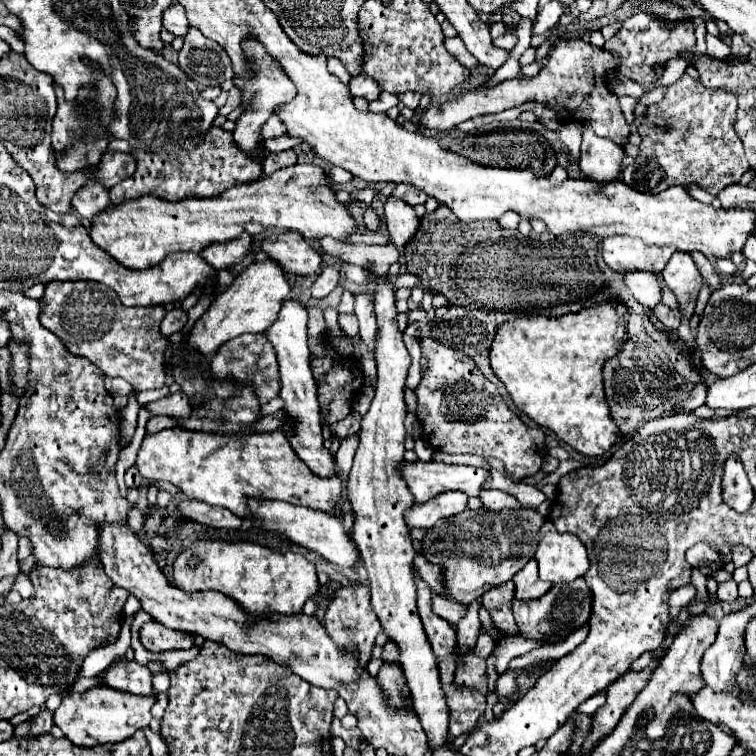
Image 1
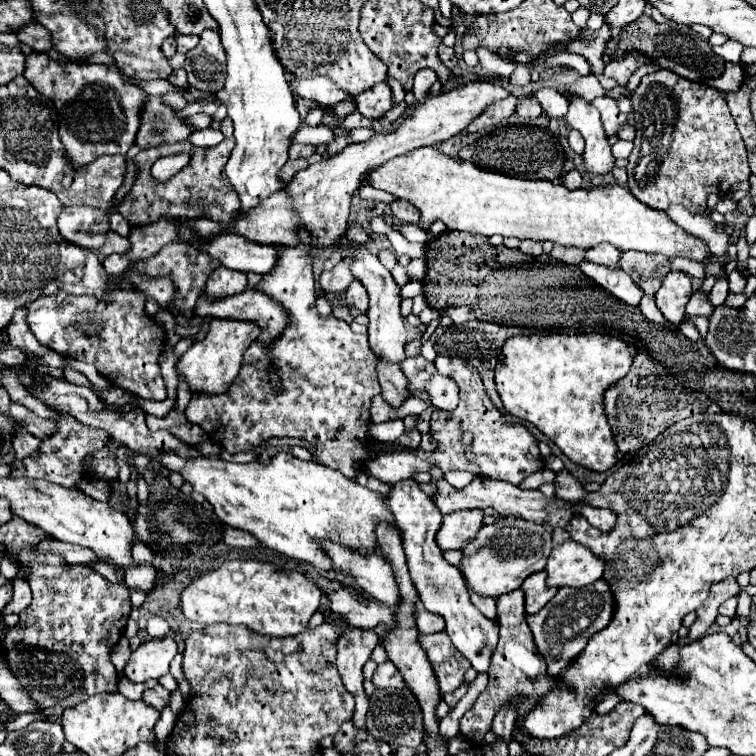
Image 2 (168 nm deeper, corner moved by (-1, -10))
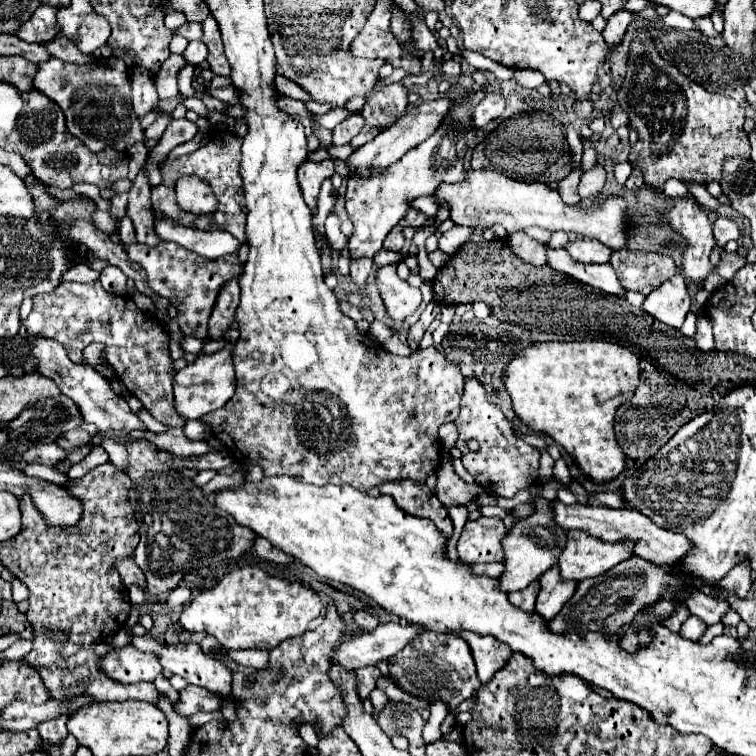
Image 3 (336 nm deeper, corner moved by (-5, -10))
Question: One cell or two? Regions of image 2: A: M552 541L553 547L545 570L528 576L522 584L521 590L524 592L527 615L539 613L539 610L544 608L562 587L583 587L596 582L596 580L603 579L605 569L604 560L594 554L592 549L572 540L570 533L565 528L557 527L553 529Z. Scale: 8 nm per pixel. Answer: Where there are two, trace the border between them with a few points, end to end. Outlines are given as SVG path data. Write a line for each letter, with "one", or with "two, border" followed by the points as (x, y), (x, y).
A: two, border (545, 570), (546, 581), (558, 589)

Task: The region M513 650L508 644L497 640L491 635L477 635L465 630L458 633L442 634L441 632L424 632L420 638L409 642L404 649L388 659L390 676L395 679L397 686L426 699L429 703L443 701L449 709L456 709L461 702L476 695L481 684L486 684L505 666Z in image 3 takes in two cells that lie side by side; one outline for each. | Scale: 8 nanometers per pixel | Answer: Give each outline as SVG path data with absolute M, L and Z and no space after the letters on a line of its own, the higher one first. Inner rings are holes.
M465 630L459 631L457 636L462 637L468 644L481 684L490 681L505 666L513 652L508 644L491 635L477 635Z
M424 632L420 638L409 642L389 658L388 662L390 676L395 679L397 686L429 703L443 701L449 709L456 709L461 702L475 696L481 685L471 650L457 633Z

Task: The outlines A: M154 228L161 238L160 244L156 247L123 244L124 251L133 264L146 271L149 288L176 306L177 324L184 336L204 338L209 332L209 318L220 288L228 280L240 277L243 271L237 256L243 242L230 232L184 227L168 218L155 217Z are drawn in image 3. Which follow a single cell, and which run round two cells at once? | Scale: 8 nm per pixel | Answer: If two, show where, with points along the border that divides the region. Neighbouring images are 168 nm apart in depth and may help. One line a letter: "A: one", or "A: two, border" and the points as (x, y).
A: two, border (161, 241), (175, 242), (208, 258), (227, 254), (236, 255)

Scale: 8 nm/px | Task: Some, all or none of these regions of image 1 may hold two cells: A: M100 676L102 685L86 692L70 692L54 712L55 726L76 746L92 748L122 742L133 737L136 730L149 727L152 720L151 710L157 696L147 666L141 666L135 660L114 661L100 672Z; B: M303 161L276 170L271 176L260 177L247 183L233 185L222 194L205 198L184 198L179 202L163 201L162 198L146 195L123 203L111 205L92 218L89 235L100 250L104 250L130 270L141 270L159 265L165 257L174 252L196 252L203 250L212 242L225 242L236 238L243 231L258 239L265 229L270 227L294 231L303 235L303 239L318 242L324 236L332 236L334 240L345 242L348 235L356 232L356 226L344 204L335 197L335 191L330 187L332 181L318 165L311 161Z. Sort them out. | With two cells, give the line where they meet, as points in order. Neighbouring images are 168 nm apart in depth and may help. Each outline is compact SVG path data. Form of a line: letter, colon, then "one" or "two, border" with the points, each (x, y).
A: two, border (102, 685), (121, 689), (124, 692), (153, 694)
B: one

